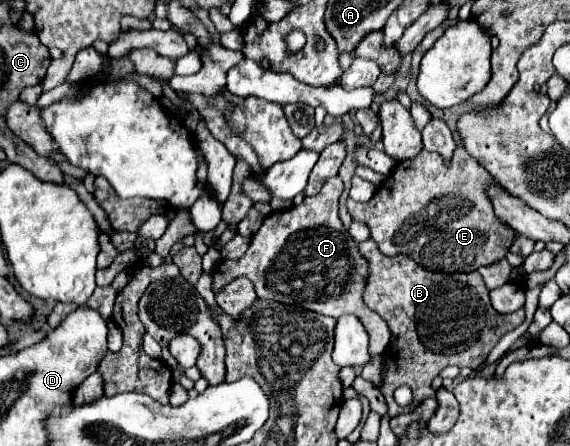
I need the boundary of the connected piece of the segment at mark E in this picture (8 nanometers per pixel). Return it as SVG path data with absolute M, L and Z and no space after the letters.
M461 145L449 163L437 153L421 151L413 159L399 161L367 203L349 201L349 213L369 227L371 239L385 255L405 253L429 271L471 271L503 259L517 235L493 213L487 195L491 185L495 179Z

